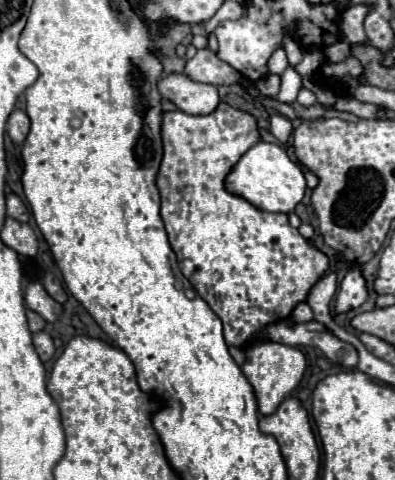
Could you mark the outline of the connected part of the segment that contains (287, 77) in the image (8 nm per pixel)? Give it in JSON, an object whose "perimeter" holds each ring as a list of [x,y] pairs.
{"perimeter":[[[287,67],[287,71],[281,75],[281,91],[277,95],[277,101],[293,103],[297,99],[297,93],[301,89],[301,77],[293,67]]]}

